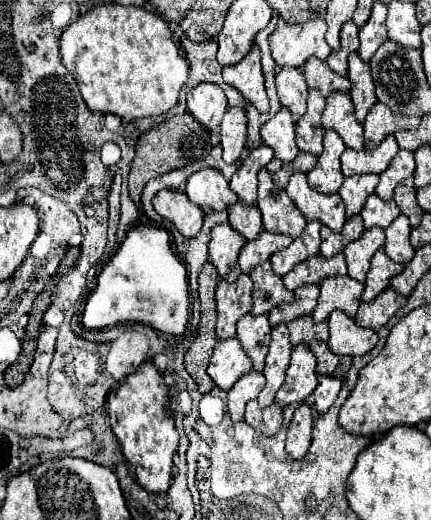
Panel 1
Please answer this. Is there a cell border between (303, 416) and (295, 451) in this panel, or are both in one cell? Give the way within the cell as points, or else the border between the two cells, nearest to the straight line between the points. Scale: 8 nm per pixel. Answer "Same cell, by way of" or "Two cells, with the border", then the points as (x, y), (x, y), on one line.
Same cell, by way of (297, 445)

